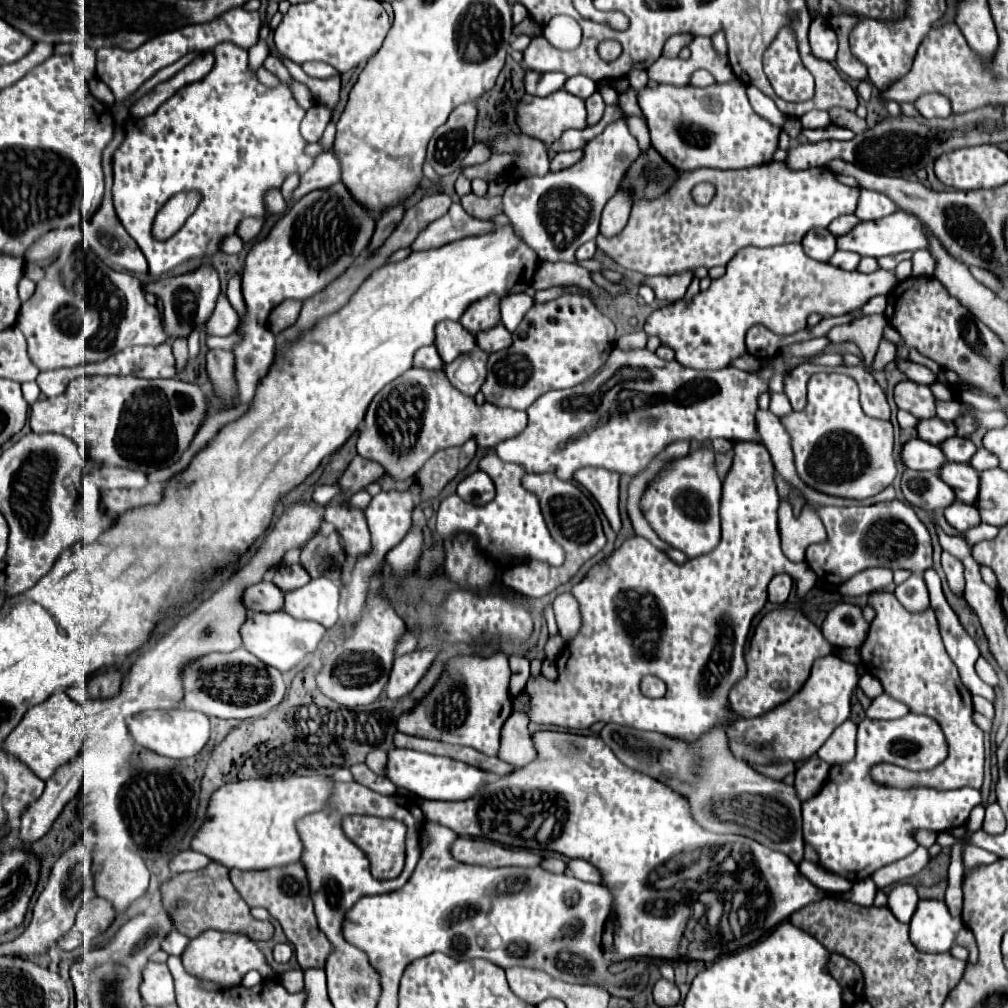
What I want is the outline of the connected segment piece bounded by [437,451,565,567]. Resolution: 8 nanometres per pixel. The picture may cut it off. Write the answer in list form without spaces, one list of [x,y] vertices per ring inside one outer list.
[[[493,451],[487,453],[485,459],[481,459],[481,467],[487,475],[491,475],[497,495],[491,503],[477,507],[471,503],[465,503],[459,495],[449,495],[441,501],[437,511],[437,531],[441,537],[453,535],[453,533],[469,533],[477,537],[477,543],[485,555],[489,555],[495,563],[501,567],[509,567],[513,559],[537,559],[547,561],[551,565],[561,565],[565,555],[563,549],[551,539],[543,515],[539,511],[539,501],[535,495],[531,495],[527,489],[521,487],[523,467],[513,463],[503,463]]]

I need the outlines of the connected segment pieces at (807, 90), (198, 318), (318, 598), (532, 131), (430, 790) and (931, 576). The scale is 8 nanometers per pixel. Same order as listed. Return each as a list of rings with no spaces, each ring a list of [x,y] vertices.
[[[783,27],[763,56],[763,67],[775,93],[785,101],[807,101],[815,95],[813,75],[799,59],[795,31]]]
[[[201,265],[199,269],[195,269],[191,273],[159,279],[155,283],[146,285],[144,289],[146,292],[157,295],[163,301],[165,333],[169,337],[187,337],[195,327],[203,325],[209,319],[209,315],[213,313],[221,285],[219,285],[219,275],[217,275],[215,267],[213,265]]]
[[[311,579],[305,587],[285,593],[283,611],[295,619],[311,619],[323,627],[337,623],[339,587],[329,579]]]
[[[565,89],[555,91],[547,97],[523,95],[521,101],[515,107],[515,115],[517,115],[517,125],[519,125],[521,133],[539,139],[545,145],[555,143],[565,129],[583,129],[583,127],[587,127],[587,113],[585,113],[585,107],[583,107],[583,99],[579,99],[575,95],[569,95]]]
[[[393,749],[387,757],[385,777],[393,781],[397,787],[407,789],[421,799],[463,801],[475,795],[475,791],[479,791],[485,785],[487,773],[473,765],[467,765],[449,757],[437,757],[437,755],[429,755],[429,753],[421,753],[413,749]]]
[[[927,569],[927,571],[925,571],[925,583],[927,583],[929,595],[931,595],[931,609],[933,609],[933,611],[935,611],[935,615],[937,615],[937,623],[939,623],[939,633],[941,633],[941,637],[943,637],[943,645],[945,645],[945,649],[947,649],[949,657],[953,659],[953,663],[957,665],[963,685],[965,685],[973,695],[981,695],[981,697],[985,697],[985,699],[989,699],[989,701],[993,701],[993,699],[995,699],[993,689],[991,689],[987,683],[983,683],[983,681],[977,677],[975,669],[973,669],[975,661],[979,659],[979,649],[977,649],[975,641],[967,635],[967,631],[963,631],[963,625],[959,623],[959,619],[957,619],[955,611],[949,607],[949,603],[947,603],[945,595],[943,595],[943,589],[941,589],[941,579],[939,579],[939,575],[935,573],[935,569]]]

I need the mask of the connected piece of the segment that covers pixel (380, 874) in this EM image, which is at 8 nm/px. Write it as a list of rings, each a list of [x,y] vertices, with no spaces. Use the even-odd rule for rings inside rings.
[[[351,815],[343,821],[343,829],[347,837],[367,855],[371,863],[371,875],[377,879],[393,879],[403,871],[405,863],[405,825],[393,819],[379,819],[379,817],[361,817]]]

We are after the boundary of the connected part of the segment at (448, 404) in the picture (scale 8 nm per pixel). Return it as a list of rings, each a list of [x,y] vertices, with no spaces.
[[[411,367],[399,379],[395,379],[387,387],[383,387],[383,391],[379,391],[379,395],[375,395],[375,399],[371,401],[367,415],[365,415],[365,421],[363,421],[363,429],[359,431],[357,453],[361,457],[367,457],[367,459],[381,463],[391,473],[393,479],[403,481],[403,479],[411,479],[423,467],[423,463],[433,453],[437,453],[441,449],[461,447],[469,439],[475,439],[479,449],[491,449],[499,441],[509,439],[515,433],[523,431],[525,425],[527,425],[527,413],[525,411],[517,411],[511,407],[497,407],[497,405],[487,403],[487,401],[483,405],[477,405],[473,397],[463,395],[461,391],[457,391],[449,383],[443,369],[427,371],[421,367]]]

